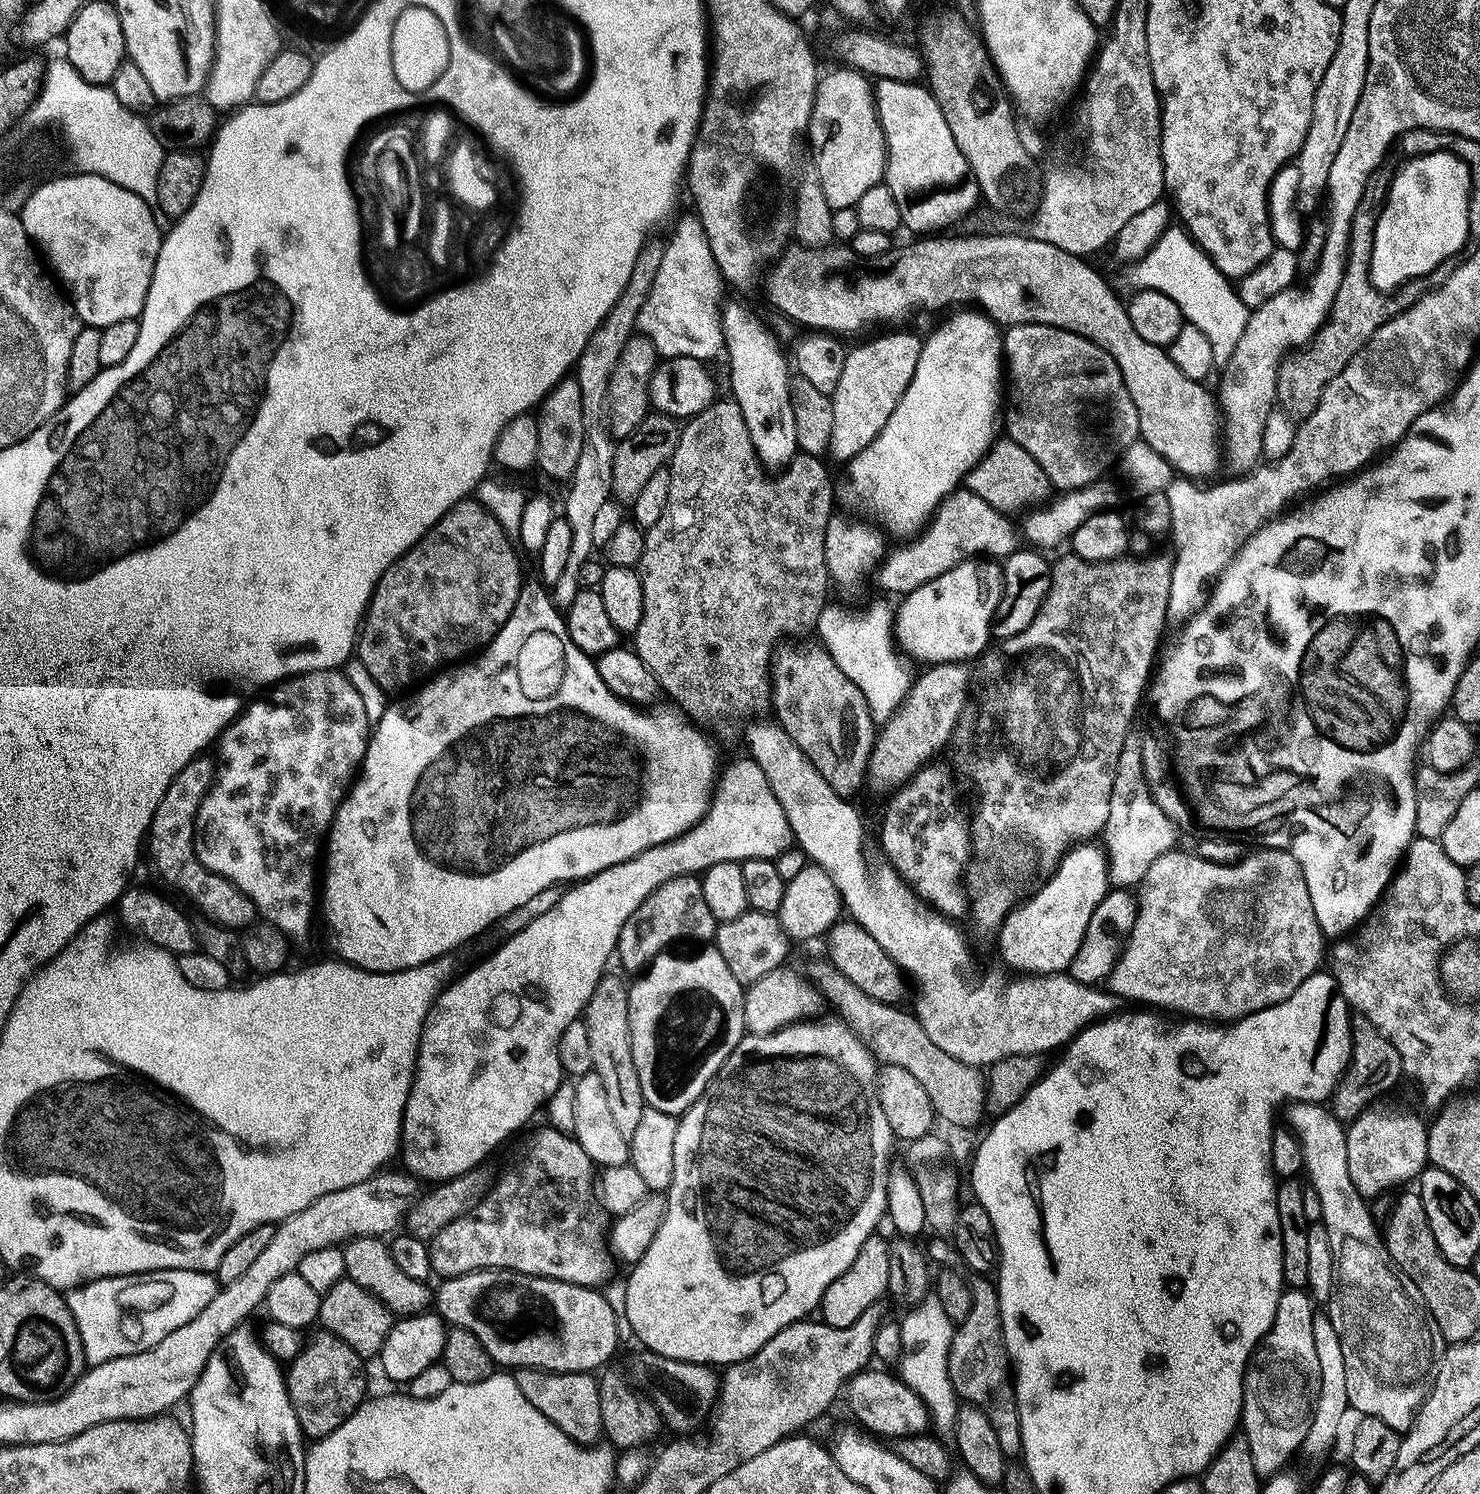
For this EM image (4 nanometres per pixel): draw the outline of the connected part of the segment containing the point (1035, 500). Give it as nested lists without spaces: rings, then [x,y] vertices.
[[[1009,438],[997,439],[983,459],[968,472],[966,488],[1005,514],[1035,509],[1043,505],[1054,492],[1046,470],[1022,445]]]

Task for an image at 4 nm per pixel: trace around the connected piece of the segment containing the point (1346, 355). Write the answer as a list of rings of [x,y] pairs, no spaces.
[[[1421,279],[1410,280],[1399,286],[1391,294],[1377,290],[1371,281],[1364,280],[1360,286],[1360,296],[1340,294],[1332,307],[1329,322],[1319,330],[1315,339],[1302,349],[1297,349],[1281,361],[1280,381],[1277,393],[1286,394],[1287,411],[1296,418],[1307,418],[1320,404],[1326,386],[1345,369],[1345,366],[1364,348],[1369,338],[1390,318],[1404,312],[1424,293]]]

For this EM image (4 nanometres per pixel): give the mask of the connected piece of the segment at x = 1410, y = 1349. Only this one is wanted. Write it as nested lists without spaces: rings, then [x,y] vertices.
[[[1294,1102],[1287,1107],[1285,1114],[1287,1125],[1299,1138],[1303,1150],[1304,1172],[1306,1177],[1308,1176],[1307,1183],[1314,1190],[1314,1194],[1318,1194],[1318,1202],[1322,1202],[1320,1220],[1326,1226],[1326,1234],[1330,1234],[1330,1251],[1334,1254],[1334,1282],[1332,1283],[1332,1297],[1326,1301],[1326,1314],[1334,1326],[1334,1331],[1338,1334],[1338,1342],[1342,1342],[1342,1355],[1346,1362],[1346,1394],[1350,1394],[1348,1407],[1353,1413],[1356,1412],[1360,1416],[1382,1418],[1382,1422],[1386,1422],[1396,1432],[1403,1434],[1412,1427],[1412,1423],[1416,1421],[1417,1412],[1424,1405],[1424,1399],[1432,1391],[1432,1382],[1436,1378],[1436,1367],[1440,1365],[1440,1359],[1444,1357],[1444,1349],[1446,1347],[1444,1335],[1440,1332],[1440,1327],[1434,1318],[1434,1314],[1428,1309],[1428,1303],[1422,1298],[1422,1290],[1418,1290],[1418,1286],[1414,1286],[1414,1282],[1409,1278],[1407,1271],[1401,1265],[1399,1268],[1392,1261],[1391,1254],[1384,1249],[1386,1241],[1381,1229],[1376,1228],[1375,1222],[1371,1218],[1369,1201],[1358,1192],[1357,1187],[1354,1186],[1353,1179],[1350,1178],[1346,1153],[1346,1138],[1348,1135],[1345,1125],[1333,1115],[1329,1107],[1321,1104]]]

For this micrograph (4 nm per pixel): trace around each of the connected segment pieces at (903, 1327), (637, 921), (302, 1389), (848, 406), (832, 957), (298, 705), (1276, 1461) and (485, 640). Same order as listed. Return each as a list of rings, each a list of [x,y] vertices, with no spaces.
[[[935,1294],[925,1296],[919,1304],[905,1312],[908,1313],[905,1314],[904,1320],[899,1321],[902,1348],[898,1357],[898,1375],[906,1386],[913,1388],[922,1398],[922,1402],[928,1408],[931,1427],[937,1428],[937,1433],[951,1433],[960,1408],[948,1369],[954,1322],[948,1317],[946,1310],[942,1310],[942,1302],[938,1302]]]
[[[695,875],[675,876],[668,882],[662,882],[656,890],[649,896],[643,897],[632,908],[632,916],[626,918],[622,930],[618,934],[615,955],[620,956],[620,964],[626,971],[636,974],[641,971],[651,961],[653,956],[661,955],[662,950],[671,940],[676,940],[679,936],[697,936],[700,942],[708,942],[716,935],[717,920],[710,914],[710,906],[706,906],[706,898],[702,898],[702,886]]]
[[[320,1330],[300,1349],[286,1368],[288,1397],[294,1406],[294,1414],[300,1423],[300,1431],[309,1441],[317,1442],[329,1436],[350,1414],[364,1403],[364,1364],[365,1357],[359,1356],[342,1338]]]
[[[888,332],[885,336],[876,336],[873,340],[858,345],[857,348],[847,349],[848,357],[842,368],[842,378],[830,393],[834,406],[834,434],[828,448],[831,455],[851,458],[866,446],[870,446],[870,442],[874,442],[874,438],[886,426],[890,414],[894,414],[898,402],[904,396],[906,386],[910,386],[923,345],[924,340],[912,332]]]
[[[851,918],[841,919],[835,923],[826,933],[828,940],[827,959],[842,972],[859,990],[865,991],[871,999],[877,999],[884,1004],[899,1005],[904,996],[905,973],[900,971],[899,966],[874,942],[874,938],[866,929],[857,924]]]
[[[319,668],[313,672],[303,672],[301,676],[291,677],[287,683],[277,687],[273,692],[276,693],[273,694],[272,700],[253,699],[218,737],[220,760],[218,759],[216,778],[212,789],[204,796],[202,806],[198,806],[196,815],[196,853],[202,866],[206,866],[206,870],[238,886],[238,890],[242,890],[242,894],[250,898],[257,913],[267,923],[282,930],[289,941],[296,942],[306,939],[312,932],[312,915],[315,912],[317,915],[318,912],[318,861],[322,856],[322,841],[327,837],[336,810],[348,795],[364,763],[364,755],[368,749],[370,721],[366,714],[366,706],[362,706],[362,698],[359,697],[358,690],[354,690],[354,686],[343,671],[335,668]]]
[[[1288,1288],[1281,1291],[1274,1322],[1264,1335],[1262,1343],[1252,1353],[1244,1373],[1244,1405],[1240,1411],[1242,1438],[1250,1446],[1254,1470],[1261,1478],[1272,1477],[1289,1467],[1292,1455],[1303,1449],[1306,1430],[1310,1430],[1310,1422],[1314,1418],[1320,1375],[1318,1353],[1314,1351],[1314,1318],[1317,1313],[1312,1309],[1312,1304],[1314,1305],[1313,1297],[1305,1289]]]
[[[465,498],[459,500],[405,556],[395,560],[385,570],[382,578],[376,584],[376,589],[372,592],[372,599],[362,617],[362,623],[358,629],[358,639],[354,645],[355,655],[362,662],[362,666],[366,666],[366,670],[370,670],[370,678],[374,678],[374,682],[378,682],[378,686],[382,686],[385,693],[392,694],[395,688],[406,687],[408,680],[416,680],[419,676],[424,675],[427,677],[429,674],[464,658],[459,658],[459,656],[464,656],[467,652],[475,653],[477,650],[487,648],[490,641],[498,634],[498,630],[502,630],[504,623],[512,617],[512,611],[520,597],[520,589],[526,583],[524,572],[520,569],[520,556],[516,553],[517,545],[514,540],[514,545],[512,545],[512,540],[508,536],[511,536],[509,529],[504,528],[502,522],[486,506],[482,506],[480,501],[475,498]]]

